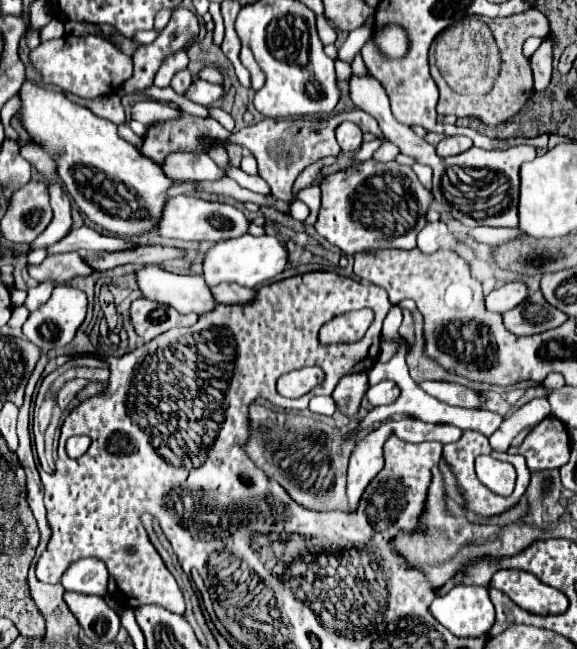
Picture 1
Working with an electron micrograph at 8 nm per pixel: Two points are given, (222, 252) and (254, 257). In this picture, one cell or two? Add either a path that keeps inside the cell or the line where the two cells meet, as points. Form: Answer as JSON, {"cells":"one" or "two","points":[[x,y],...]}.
{"cells":"one","points":[[238,256]]}

